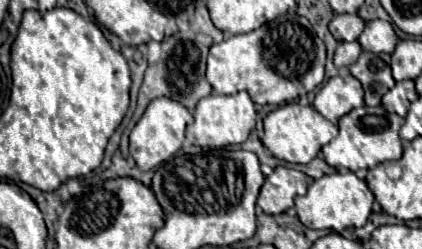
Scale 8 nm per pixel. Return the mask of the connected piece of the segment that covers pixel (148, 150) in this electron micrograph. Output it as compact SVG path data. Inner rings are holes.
M164 97L152 99L140 121L130 131L130 155L134 157L136 165L142 171L150 171L152 167L172 159L176 151L182 147L184 129L188 123L192 123L192 119L194 119L192 113L182 103L176 103L174 99L164 99Z

